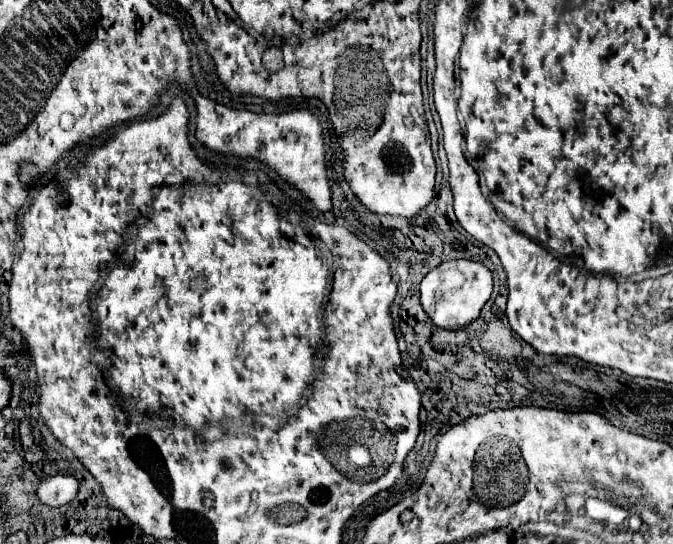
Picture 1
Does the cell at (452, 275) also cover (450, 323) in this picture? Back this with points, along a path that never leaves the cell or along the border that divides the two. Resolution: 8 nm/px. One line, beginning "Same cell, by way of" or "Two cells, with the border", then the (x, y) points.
Same cell, by way of (453, 299)

